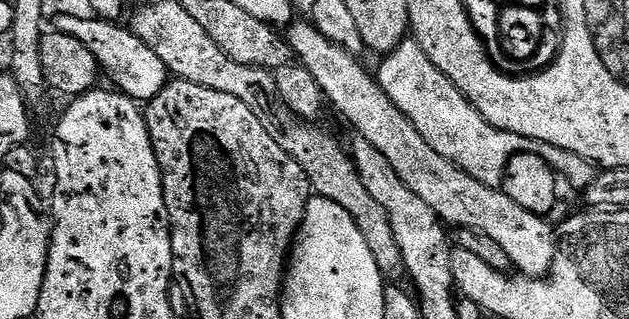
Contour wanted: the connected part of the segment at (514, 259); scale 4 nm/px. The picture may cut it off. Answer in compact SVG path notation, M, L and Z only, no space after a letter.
M296 21L286 31L285 37L294 57L309 72L313 72L313 80L317 80L322 88L329 106L352 126L350 129L354 133L365 136L365 140L369 140L369 144L373 144L373 148L377 148L377 152L381 152L381 156L393 164L393 172L397 172L397 176L401 176L401 180L405 180L405 184L409 184L409 188L413 188L413 192L417 192L417 196L421 196L421 200L425 200L425 204L437 212L443 223L497 240L520 275L529 278L546 275L553 264L557 237L546 217L525 212L525 208L509 200L502 189L474 178L457 164L445 160L441 152L433 152L433 148L425 144L425 136L421 136L421 132L417 132L417 128L413 128L409 119L397 108L397 104L385 96L376 75L372 71L370 74L356 55L321 36L319 29L310 21Z

